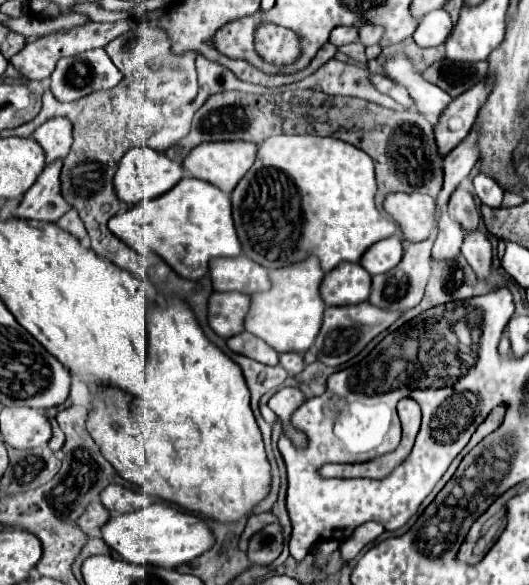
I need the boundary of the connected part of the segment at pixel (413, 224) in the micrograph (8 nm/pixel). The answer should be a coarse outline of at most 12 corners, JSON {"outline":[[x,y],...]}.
{"outline":[[389,194],[385,210],[405,240],[423,242],[435,228],[435,198]]}

